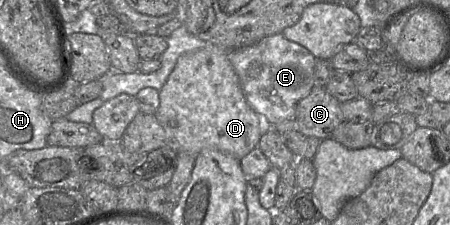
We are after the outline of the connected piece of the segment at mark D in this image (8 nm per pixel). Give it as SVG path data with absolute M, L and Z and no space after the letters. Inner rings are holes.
M207 45L179 56L159 94L160 104L155 114L158 121L172 138L175 149L194 157L204 149L215 149L241 160L259 146L263 133L273 127L266 125L262 117L249 105L239 78L227 58L227 50L214 45Z

